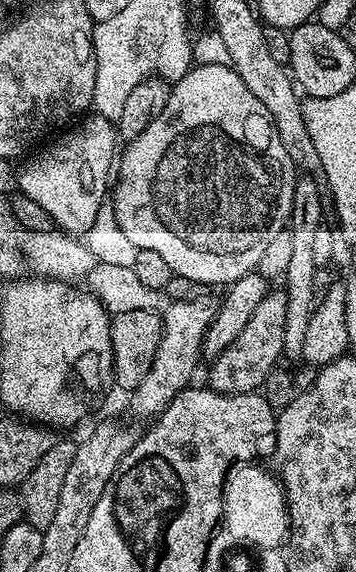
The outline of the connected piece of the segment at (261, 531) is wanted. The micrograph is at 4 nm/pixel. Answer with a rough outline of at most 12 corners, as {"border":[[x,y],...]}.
{"border":[[233,464],[223,518],[233,542],[281,548],[290,533],[283,484]]}

